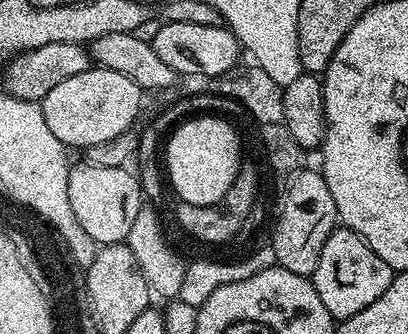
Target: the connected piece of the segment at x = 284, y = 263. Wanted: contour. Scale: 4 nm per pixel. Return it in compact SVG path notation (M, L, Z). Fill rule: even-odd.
M309 166L294 172L288 184L289 193L281 204L281 213L277 216L271 239L276 267L291 270L291 274L312 277L319 254L323 254L323 242L331 238L334 228L339 224L335 198L331 198L331 190L320 171L313 169L312 172Z

